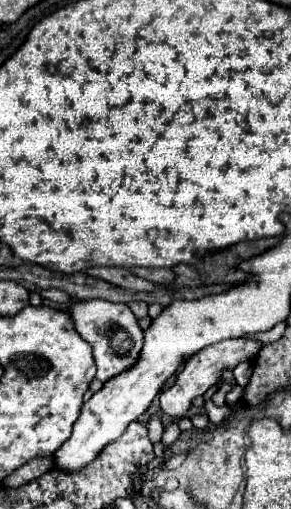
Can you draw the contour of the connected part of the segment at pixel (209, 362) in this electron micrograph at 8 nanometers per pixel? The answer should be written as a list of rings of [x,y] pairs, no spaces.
[[[241,337],[241,339],[227,339],[227,341],[221,341],[221,343],[211,345],[211,347],[201,349],[199,353],[195,353],[195,355],[189,359],[189,363],[185,365],[185,369],[175,377],[175,383],[173,383],[167,391],[163,391],[163,393],[159,395],[161,411],[163,411],[165,415],[173,417],[173,419],[183,419],[185,413],[189,411],[193,399],[199,397],[199,395],[203,395],[207,389],[211,389],[211,387],[217,383],[217,379],[221,377],[221,373],[223,373],[225,369],[233,369],[233,367],[237,367],[241,361],[249,361],[249,359],[257,357],[259,349],[261,349],[261,343],[251,341],[251,339],[245,339],[245,337]]]

